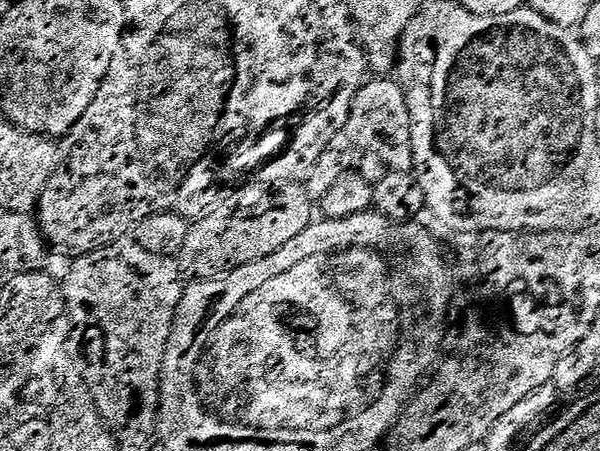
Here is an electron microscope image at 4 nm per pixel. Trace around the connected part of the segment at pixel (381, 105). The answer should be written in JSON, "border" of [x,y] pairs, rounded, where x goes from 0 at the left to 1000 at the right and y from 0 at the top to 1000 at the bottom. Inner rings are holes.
{"border":[[[657,173],[623,175],[605,186],[603,197],[593,208],[573,286],[575,299],[592,330],[605,328],[613,344],[625,346],[637,364],[645,364],[642,370],[648,379],[683,381],[690,368],[690,344],[683,295],[683,246],[677,224],[678,197],[650,177]]]}

